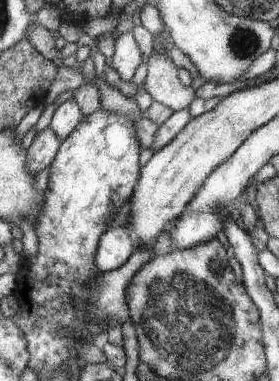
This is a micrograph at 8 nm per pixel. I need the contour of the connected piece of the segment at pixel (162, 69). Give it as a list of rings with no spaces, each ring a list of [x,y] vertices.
[[[152,50],[150,55],[144,55],[143,59],[146,61],[146,65],[148,65],[148,73],[145,78],[144,88],[152,97],[153,101],[160,102],[164,105],[168,114],[188,109],[196,98],[195,89],[193,89],[191,85],[186,86],[180,81],[177,73],[178,70],[170,56],[158,55],[156,50]]]

